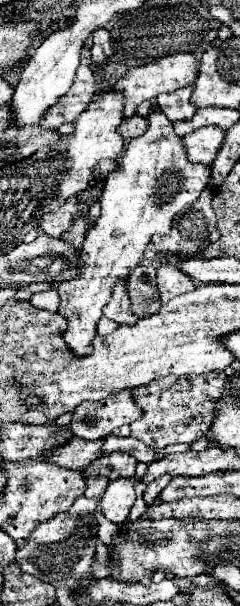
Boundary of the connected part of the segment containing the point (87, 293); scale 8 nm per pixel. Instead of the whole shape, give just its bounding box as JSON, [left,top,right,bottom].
[57,112,211,356]

